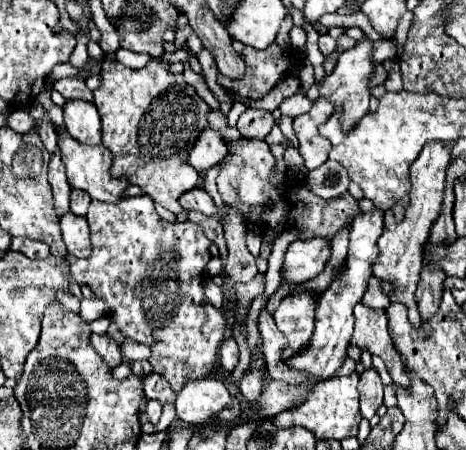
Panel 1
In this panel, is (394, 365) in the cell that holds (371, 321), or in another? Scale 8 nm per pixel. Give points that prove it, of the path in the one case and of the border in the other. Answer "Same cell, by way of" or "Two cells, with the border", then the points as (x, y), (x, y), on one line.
Same cell, by way of (383, 343)

